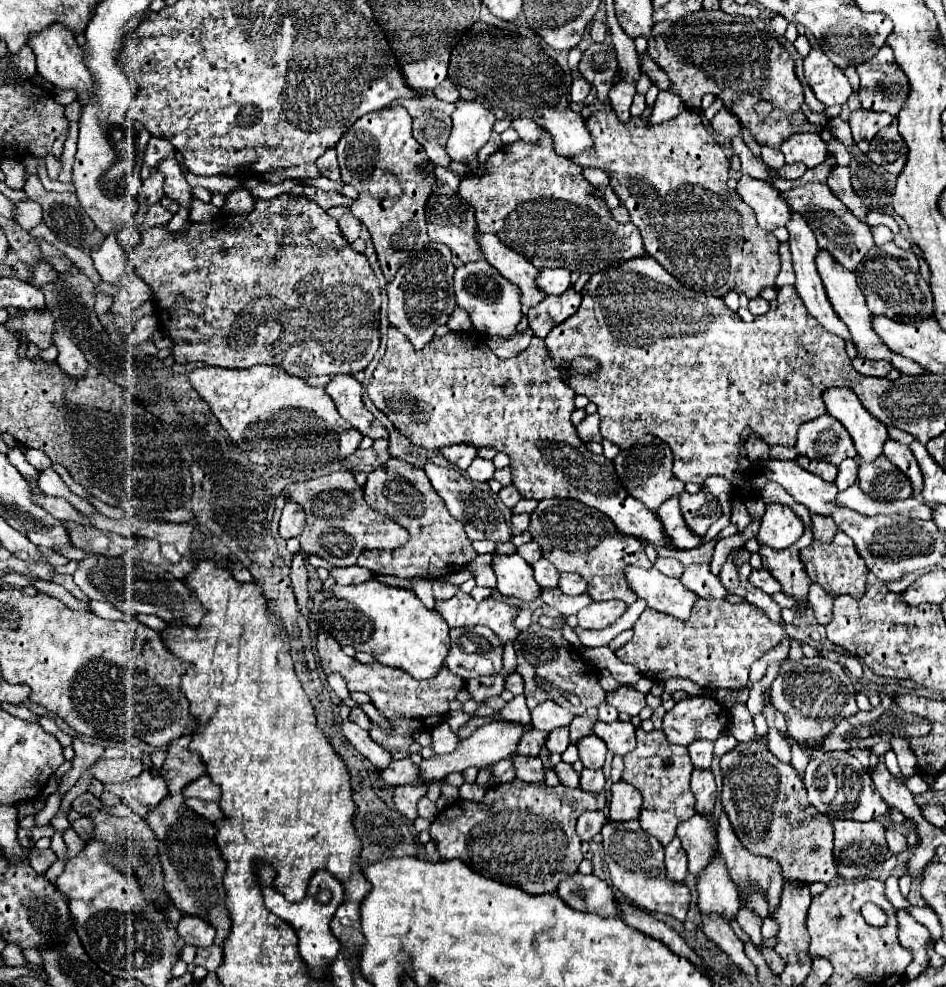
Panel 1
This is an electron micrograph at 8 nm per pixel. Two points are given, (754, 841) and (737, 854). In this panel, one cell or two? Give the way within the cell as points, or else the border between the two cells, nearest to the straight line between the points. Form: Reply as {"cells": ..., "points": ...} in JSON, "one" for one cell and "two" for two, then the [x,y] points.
{"cells":"two","points":[[724,812],[733,826],[735,835],[737,835],[739,841],[747,848],[749,853],[759,857],[771,858],[779,863],[781,877],[784,882]]}

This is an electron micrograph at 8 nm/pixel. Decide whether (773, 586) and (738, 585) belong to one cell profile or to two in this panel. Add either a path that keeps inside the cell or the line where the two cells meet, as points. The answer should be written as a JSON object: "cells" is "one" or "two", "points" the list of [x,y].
{"cells":"two","points":[[752,569],[748,578],[751,585],[758,587],[761,591],[771,596]]}

